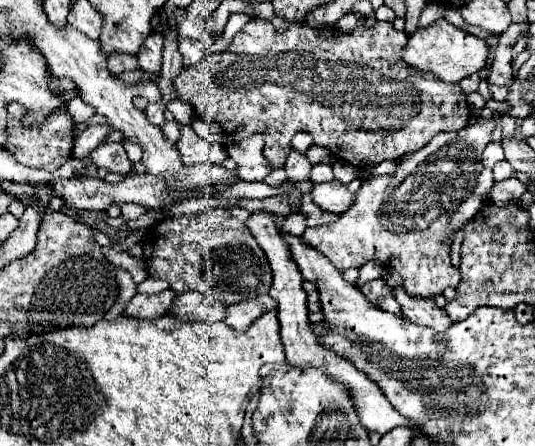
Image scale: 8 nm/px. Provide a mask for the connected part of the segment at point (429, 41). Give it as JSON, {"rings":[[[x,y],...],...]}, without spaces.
{"rings":[[[445,18],[437,20],[433,26],[425,30],[417,30],[415,34],[409,36],[409,42],[403,50],[403,58],[407,60],[409,66],[423,70],[423,72],[433,72],[437,78],[441,78],[447,84],[455,84],[481,68],[485,68],[487,58],[489,58],[489,46],[485,40],[471,36],[463,28],[453,26]]]}

